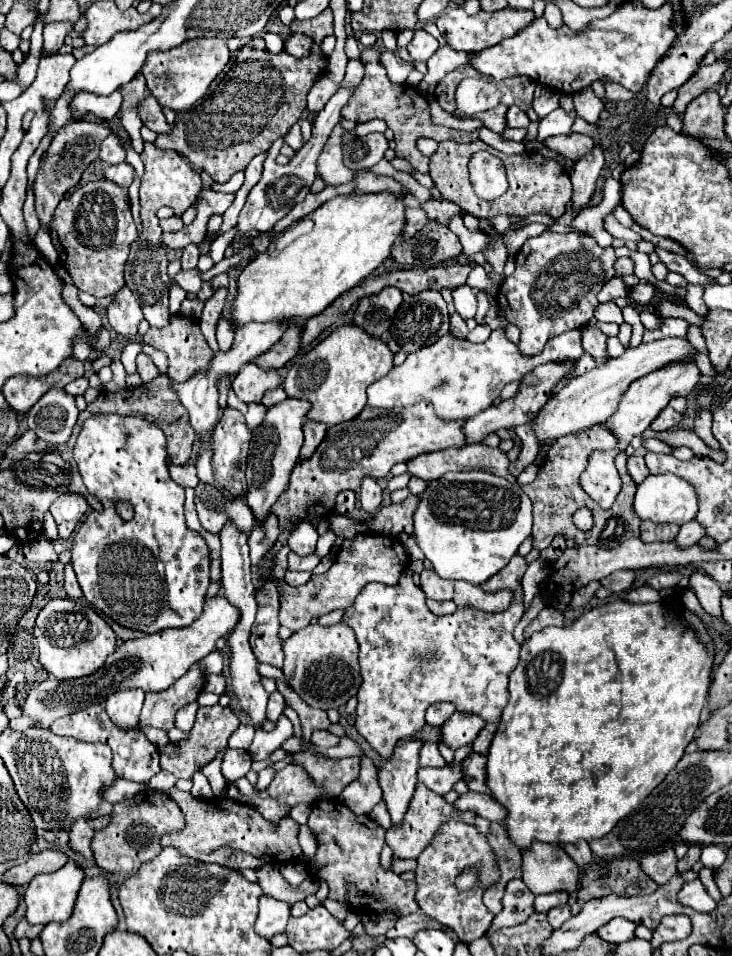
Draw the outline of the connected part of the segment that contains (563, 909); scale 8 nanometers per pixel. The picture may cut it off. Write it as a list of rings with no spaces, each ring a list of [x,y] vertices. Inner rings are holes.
[[[556,905],[556,907],[552,907],[552,909],[546,913],[546,917],[548,917],[548,923],[550,923],[554,929],[558,929],[564,921],[570,919],[570,905]]]

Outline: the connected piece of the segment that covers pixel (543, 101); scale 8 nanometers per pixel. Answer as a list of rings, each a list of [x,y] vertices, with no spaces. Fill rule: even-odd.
[[[546,89],[546,93],[542,97],[538,97],[538,99],[532,101],[532,107],[534,107],[534,111],[538,113],[540,119],[546,117],[548,113],[552,113],[554,109],[558,109],[558,97],[560,97],[558,91]]]

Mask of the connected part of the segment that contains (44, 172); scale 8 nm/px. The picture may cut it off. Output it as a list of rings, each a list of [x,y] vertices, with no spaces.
[[[72,121],[68,123],[52,141],[52,145],[48,147],[48,151],[42,155],[40,159],[40,169],[38,169],[38,177],[34,181],[34,197],[36,197],[36,213],[40,219],[42,229],[50,227],[52,221],[52,213],[56,209],[56,205],[60,203],[60,199],[72,189],[76,187],[76,183],[80,181],[84,169],[98,157],[98,147],[100,141],[106,139],[110,135],[110,129],[106,125],[94,123],[94,121]]]

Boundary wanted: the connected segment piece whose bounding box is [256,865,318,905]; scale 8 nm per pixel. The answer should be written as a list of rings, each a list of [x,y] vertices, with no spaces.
[[[262,865],[256,873],[258,873],[258,883],[262,891],[274,899],[286,901],[288,905],[304,901],[308,895],[316,895],[318,891],[318,881],[314,877],[308,877],[300,887],[288,885],[274,865]]]

